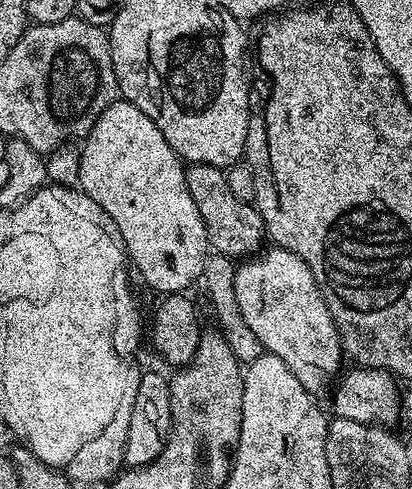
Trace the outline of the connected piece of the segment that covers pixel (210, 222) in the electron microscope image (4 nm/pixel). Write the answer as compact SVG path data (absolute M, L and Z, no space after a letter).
M192 164L186 168L186 185L196 210L204 222L207 245L221 256L249 258L263 247L264 225L262 216L249 200L236 198L228 186L228 178L223 169L207 164Z

